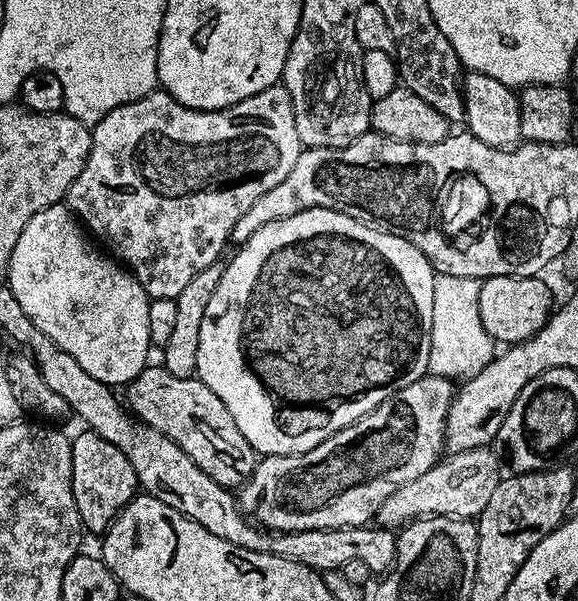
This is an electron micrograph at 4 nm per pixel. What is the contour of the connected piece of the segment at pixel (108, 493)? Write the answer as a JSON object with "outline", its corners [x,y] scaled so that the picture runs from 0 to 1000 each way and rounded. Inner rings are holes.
{"outline":[[[156,717],[142,719],[123,727],[126,830],[133,837],[145,882],[152,889],[176,890],[199,869],[206,852],[227,835],[227,829],[235,825],[237,802],[223,764],[216,764],[208,747],[175,730],[175,724]]]}

